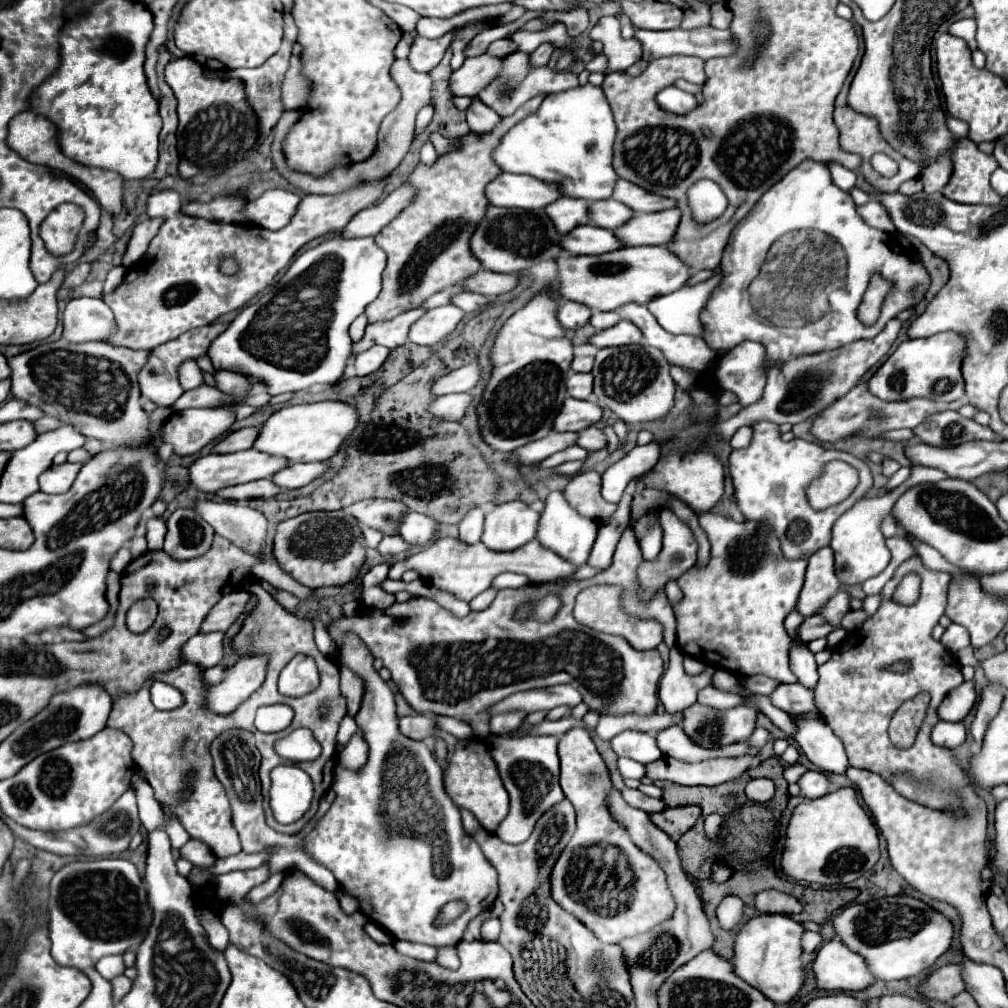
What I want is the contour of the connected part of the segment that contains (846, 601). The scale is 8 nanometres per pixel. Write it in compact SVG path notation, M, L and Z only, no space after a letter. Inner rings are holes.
M838 592L836 596L830 598L830 602L824 606L824 610L820 612L830 624L838 626L842 622L842 618L850 612L850 600L852 596L846 592Z

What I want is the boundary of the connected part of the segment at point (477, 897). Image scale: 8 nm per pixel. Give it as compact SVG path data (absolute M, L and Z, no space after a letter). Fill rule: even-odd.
M346 636L344 638L344 646L342 646L342 664L352 668L366 684L366 694L364 694L364 702L362 702L362 710L356 714L356 722L358 722L358 730L362 732L362 738L366 740L368 744L368 760L362 768L358 770L348 770L344 766L336 766L336 772L334 772L334 782L332 782L332 790L336 792L336 800L332 804L332 808L326 812L326 816L320 820L318 828L306 838L306 852L318 860L322 866L326 866L334 878L338 880L340 888L344 888L348 894L356 896L358 902L360 902L360 912L366 914L372 922L376 922L378 926L382 926L384 930L388 930L390 934L394 934L398 940L408 940L408 942L420 942L420 944L430 944L430 946L456 946L460 940L462 940L462 934L468 926L468 922L472 918L476 918L486 906L490 906L496 896L498 896L498 882L496 882L496 870L494 866L490 866L490 862L486 860L486 856L482 854L482 850L478 848L478 844L464 832L462 828L462 822L460 822L460 810L454 808L454 804L450 802L450 798L446 796L444 788L442 788L442 768L438 766L438 762L432 758L432 752L428 750L428 746L424 742L416 742L416 740L410 740L406 736L402 736L398 732L398 716L396 716L396 706L394 706L394 694L392 690L388 688L388 684L378 676L378 672L372 668L372 656L370 652L366 650L366 646L356 638L356 636ZM450 900L464 900L468 904L468 910L458 918L454 920L452 924L448 926L442 926L442 928L434 928L434 918L438 914L438 910L450 902Z

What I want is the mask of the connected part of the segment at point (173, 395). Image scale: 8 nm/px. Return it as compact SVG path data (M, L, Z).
M216 322L216 324L210 324L210 326L202 326L202 328L196 328L196 330L184 332L182 336L178 336L178 340L168 340L166 344L150 350L150 356L148 356L146 364L138 372L138 384L140 384L142 398L152 400L156 406L172 406L184 392L180 382L178 382L180 364L186 362L186 360L198 360L200 356L206 356L210 342L222 330L226 330L226 326L228 326L228 322Z

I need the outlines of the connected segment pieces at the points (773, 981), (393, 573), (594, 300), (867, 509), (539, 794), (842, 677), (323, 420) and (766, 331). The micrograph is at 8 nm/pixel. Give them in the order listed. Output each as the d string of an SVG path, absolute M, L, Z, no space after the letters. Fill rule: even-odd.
M762 914L746 922L734 944L734 972L746 980L750 986L758 988L766 998L776 1004L788 1004L804 986L806 972L802 964L802 940L804 928L784 914Z
M438 538L432 544L428 544L426 548L422 548L420 552L408 556L402 562L396 562L390 568L388 578L400 580L400 576L408 568L418 570L428 584L440 586L440 588L452 592L457 598L466 602L470 602L474 596L478 596L480 592L490 588L492 580L502 572L526 574L530 578L530 582L558 582L558 580L572 576L578 570L576 564L570 564L568 560L562 560L558 554L542 548L538 544L538 540L532 540L526 546L512 550L512 552L494 552L494 550L486 548L482 542L470 546L470 544L464 544L456 538Z
M628 246L602 256L560 256L558 268L556 284L560 286L560 298L580 302L594 312L612 312L628 302L646 306L650 300L682 288L692 276L690 266L666 246Z
M912 466L912 478L908 478L906 482L883 496L862 498L848 512L844 512L844 516L832 528L832 542L830 542L830 548L834 550L834 568L836 568L838 580L846 586L852 586L852 584L862 584L864 580L868 580L872 576L878 576L890 562L890 550L884 544L884 534L882 534L880 526L882 526L882 520L890 514L896 498L899 498L908 488L916 486L924 480L938 482L944 478L948 478L948 474L942 470Z
M498 712L490 718L492 734L500 734L492 738L492 758L498 764L502 782L510 794L510 818L506 818L498 826L498 838L502 842L520 844L524 842L534 824L546 808L564 800L564 792L558 784L560 776L560 760L558 760L558 738L556 736L522 736L522 738L506 738L514 728L520 728L524 722L526 712Z
M918 556L906 560L902 564L902 568L896 570L894 578L884 586L884 590L882 590L884 602L878 608L878 612L874 616L870 616L860 630L852 632L838 648L834 648L832 658L826 664L818 666L820 680L818 680L818 686L816 686L816 702L818 702L818 712L834 728L836 736L842 738L842 742L846 746L846 752L848 752L848 758L850 758L850 766L866 768L870 772L876 772L888 784L892 784L898 794L908 796L908 800L914 800L916 804L922 804L922 806L934 808L934 810L952 810L956 816L962 816L964 814L962 800L954 792L958 788L966 786L966 784L972 784L972 780L962 770L962 766L956 764L954 752L950 748L942 748L942 746L936 746L936 744L930 742L930 732L932 732L934 724L938 724L938 706L940 706L940 702L946 698L946 692L954 690L956 686L960 686L964 682L962 672L960 672L952 652L948 652L938 640L932 638L932 628L938 624L938 618L944 614L944 608L946 608L948 584L950 584L950 574L928 570ZM910 572L918 574L922 578L922 584L920 584L918 600L912 606L906 606L906 604L894 602L890 598L890 594L894 594L894 590L900 584L900 580ZM898 660L910 660L912 670L908 674L894 674L894 672L884 670L886 664L892 664L892 662L898 662ZM918 692L928 692L932 696L928 716L926 716L926 720L924 720L924 724L920 728L916 744L912 748L908 748L908 750L900 750L888 738L888 724L890 724L894 712L906 700L914 698Z
M314 402L314 404L286 406L266 420L254 448L272 456L284 456L290 462L328 460L344 446L344 442L358 428L358 424L360 424L358 408L346 402Z
M804 160L802 164L798 164L798 168L792 168L778 184L774 184L774 188L770 188L766 196L762 196L762 200L766 204L756 204L754 210L734 226L730 242L726 244L722 254L722 284L714 290L708 306L702 312L702 324L706 328L704 340L712 350L728 352L744 340L754 340L766 346L766 366L770 368L776 362L786 362L800 354L814 354L850 344L854 340L874 338L888 320L896 318L896 314L910 308L912 304L918 304L924 298L924 292L930 286L926 268L920 262L914 264L910 260L908 250L896 242L898 238L894 234L870 228L858 216L852 196L832 184L826 164ZM802 228L820 230L840 242L846 252L846 274L842 278L842 286L828 294L830 310L824 316L810 324L804 324L802 328L778 328L760 318L760 314L750 306L748 284L758 276L760 266L766 260L766 254L774 240L778 240L778 236L782 234ZM880 270L890 272L890 280L896 284L896 288L888 296L888 300L884 300L878 322L874 326L864 326L856 318L856 308L862 302L862 294L868 288L870 276Z

